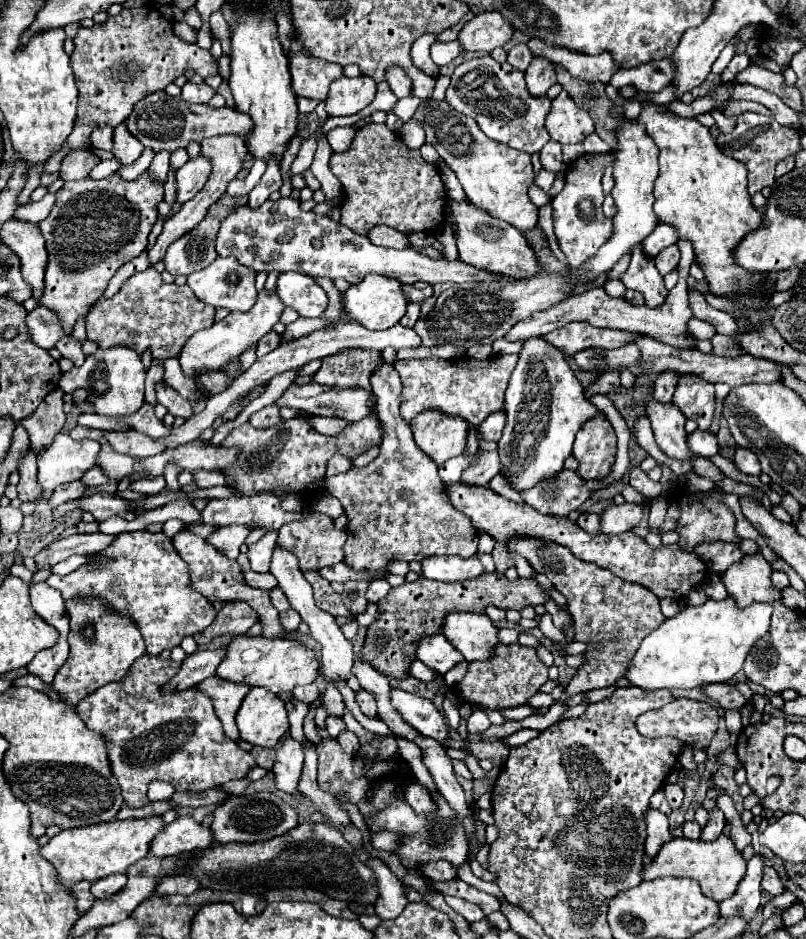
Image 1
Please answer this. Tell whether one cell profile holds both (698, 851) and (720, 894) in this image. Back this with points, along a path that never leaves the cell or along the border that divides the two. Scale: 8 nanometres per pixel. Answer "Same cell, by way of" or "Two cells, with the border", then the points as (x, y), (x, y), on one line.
Same cell, by way of (710, 871)

